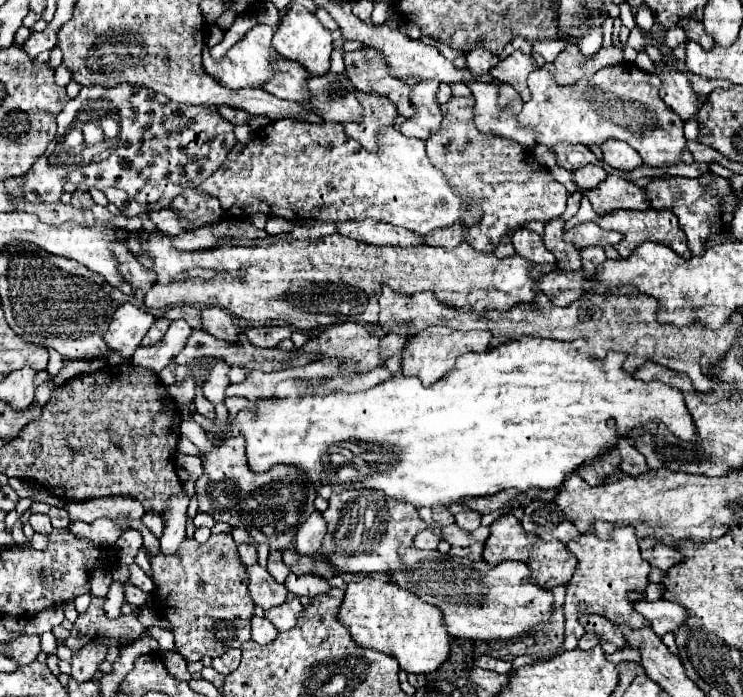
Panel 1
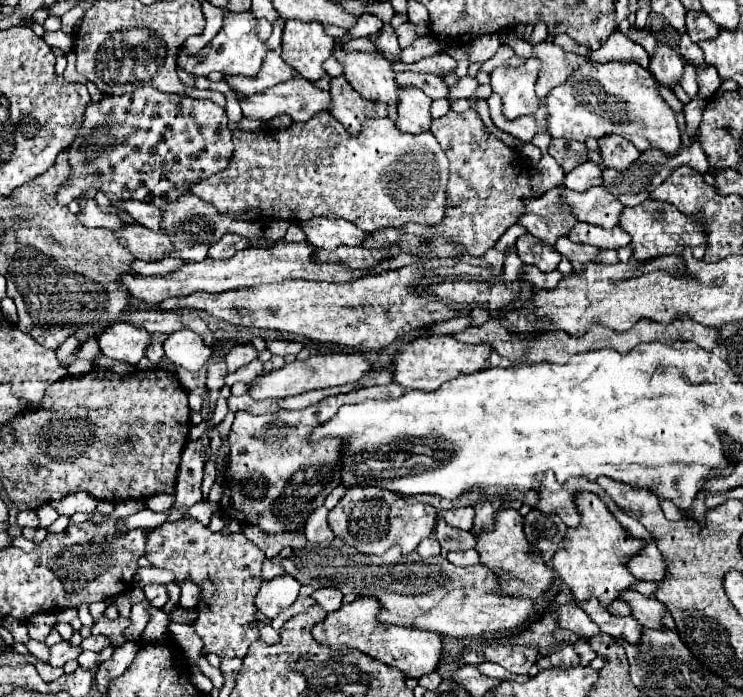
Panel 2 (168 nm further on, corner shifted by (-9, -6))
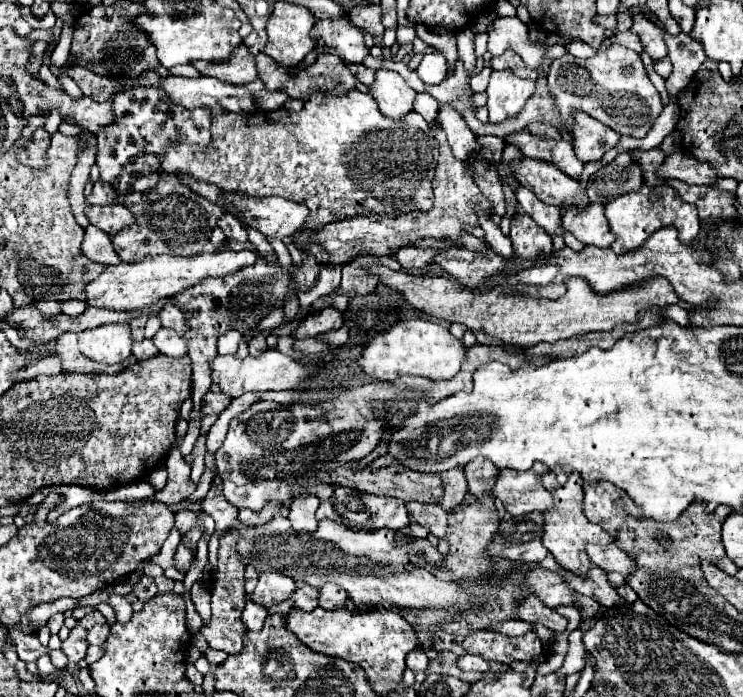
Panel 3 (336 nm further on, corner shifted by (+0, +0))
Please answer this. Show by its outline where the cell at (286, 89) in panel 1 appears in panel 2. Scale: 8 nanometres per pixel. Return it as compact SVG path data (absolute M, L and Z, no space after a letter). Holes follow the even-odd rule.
M273 49L267 53L261 71L255 77L247 79L247 77L239 75L239 77L225 77L225 81L233 89L241 91L243 95L259 95L259 93L263 93L263 91L267 91L279 83L293 79L293 77L295 77L295 69L281 59L279 49Z

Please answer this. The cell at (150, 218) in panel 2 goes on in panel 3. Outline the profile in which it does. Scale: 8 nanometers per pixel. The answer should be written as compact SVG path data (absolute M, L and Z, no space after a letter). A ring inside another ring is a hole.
M96 181L92 193L86 197L90 205L114 205L114 189L106 181Z

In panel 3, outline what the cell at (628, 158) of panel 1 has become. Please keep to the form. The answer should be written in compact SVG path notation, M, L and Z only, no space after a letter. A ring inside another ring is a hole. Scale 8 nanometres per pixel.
M574 113L574 125L570 127L568 133L572 135L574 153L576 153L576 157L578 157L582 163L600 161L602 155L604 155L610 147L614 147L614 145L620 141L620 135L618 135L614 129L610 129L608 125L604 125L604 123L600 123L600 121L590 119L586 113Z

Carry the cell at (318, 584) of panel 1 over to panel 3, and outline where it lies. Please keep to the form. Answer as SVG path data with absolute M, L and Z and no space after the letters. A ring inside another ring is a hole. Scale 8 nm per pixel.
M326 583L320 589L320 597L318 597L320 607L328 611L332 611L334 607L346 607L346 599L348 599L348 593L344 589L336 589L334 583Z

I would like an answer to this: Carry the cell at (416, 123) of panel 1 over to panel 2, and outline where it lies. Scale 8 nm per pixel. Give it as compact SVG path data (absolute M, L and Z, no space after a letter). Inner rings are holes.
M417 87L401 89L399 95L401 95L401 103L397 107L397 113L399 113L397 127L399 127L399 131L411 133L411 135L429 131L429 127L431 127L431 113L429 113L429 109L431 109L433 99L427 97Z

